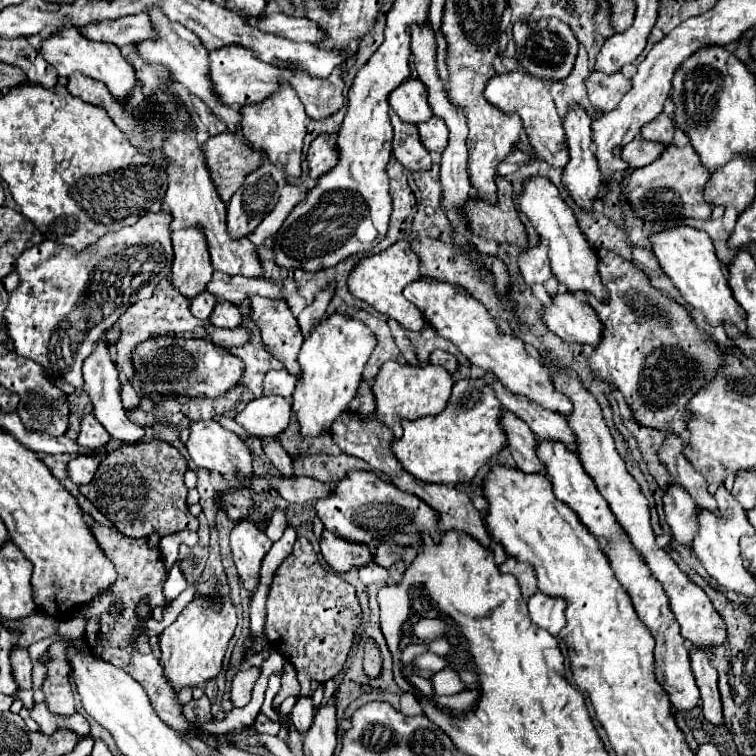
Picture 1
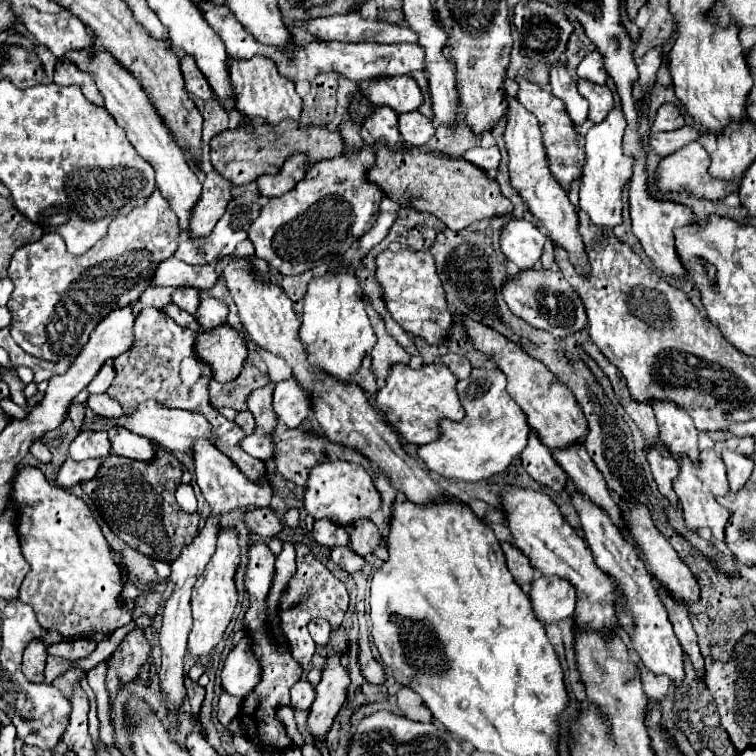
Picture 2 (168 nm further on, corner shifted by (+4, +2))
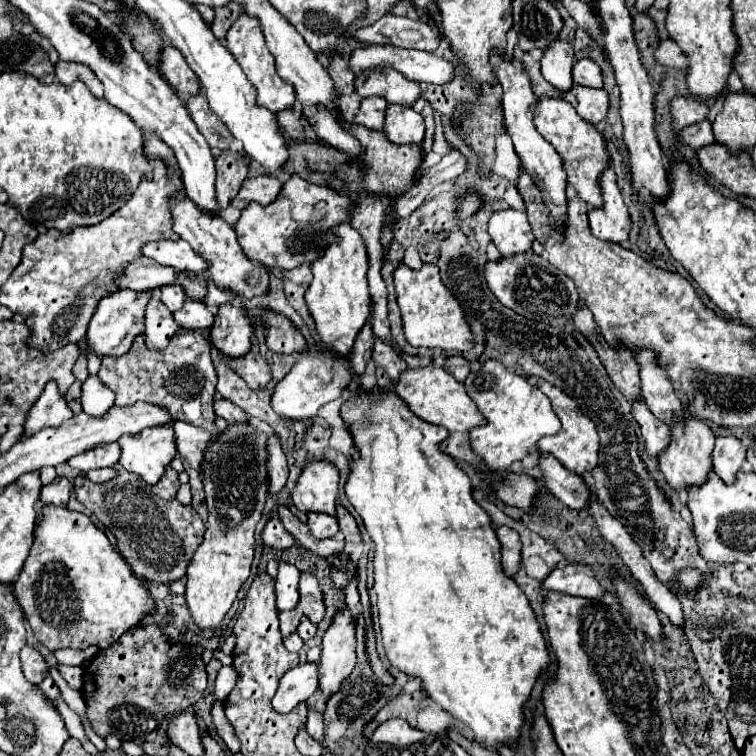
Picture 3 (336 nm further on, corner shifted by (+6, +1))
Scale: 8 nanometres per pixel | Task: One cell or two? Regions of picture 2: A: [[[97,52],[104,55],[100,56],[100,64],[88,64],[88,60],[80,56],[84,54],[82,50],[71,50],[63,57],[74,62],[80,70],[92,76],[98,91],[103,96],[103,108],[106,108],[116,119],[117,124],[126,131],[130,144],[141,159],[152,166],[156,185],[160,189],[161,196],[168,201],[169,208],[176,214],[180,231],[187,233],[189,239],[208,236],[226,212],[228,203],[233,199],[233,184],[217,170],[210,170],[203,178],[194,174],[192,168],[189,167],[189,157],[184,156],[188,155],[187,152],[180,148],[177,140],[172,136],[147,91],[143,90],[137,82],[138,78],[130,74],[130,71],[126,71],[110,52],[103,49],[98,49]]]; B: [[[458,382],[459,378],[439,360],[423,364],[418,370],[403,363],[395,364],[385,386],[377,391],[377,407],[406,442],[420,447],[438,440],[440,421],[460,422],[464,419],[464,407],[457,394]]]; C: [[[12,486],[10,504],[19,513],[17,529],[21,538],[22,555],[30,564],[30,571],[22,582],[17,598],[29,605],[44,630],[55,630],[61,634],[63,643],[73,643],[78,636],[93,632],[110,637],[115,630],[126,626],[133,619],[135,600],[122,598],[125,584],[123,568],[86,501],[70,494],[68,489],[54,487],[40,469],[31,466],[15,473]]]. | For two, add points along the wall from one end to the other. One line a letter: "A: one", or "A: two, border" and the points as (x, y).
A: two, border (202, 178), (201, 194), (191, 213), (187, 233)
B: one
C: one

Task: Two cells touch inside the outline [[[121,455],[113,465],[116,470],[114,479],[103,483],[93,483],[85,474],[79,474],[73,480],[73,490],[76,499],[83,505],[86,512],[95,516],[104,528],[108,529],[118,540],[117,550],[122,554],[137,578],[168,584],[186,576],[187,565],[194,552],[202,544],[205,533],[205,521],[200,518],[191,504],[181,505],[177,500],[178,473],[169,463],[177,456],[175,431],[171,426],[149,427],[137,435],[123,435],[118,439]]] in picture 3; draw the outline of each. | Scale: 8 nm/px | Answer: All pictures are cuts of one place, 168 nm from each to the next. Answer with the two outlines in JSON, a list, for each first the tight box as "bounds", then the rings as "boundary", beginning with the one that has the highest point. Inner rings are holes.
[{"bounds":[117,425,178,486],"boundary":[[[168,425],[149,427],[137,435],[123,435],[118,445],[121,455],[117,463],[150,486],[157,485],[167,465],[178,455],[175,431]]]},{"bounds":[73,463,205,584],"boundary":[[[115,463],[113,469],[116,470],[114,479],[103,483],[93,483],[87,475],[79,474],[73,480],[76,499],[83,505],[86,512],[95,516],[99,523],[118,540],[117,550],[122,554],[126,564],[137,575],[137,578],[168,584],[169,581],[177,581],[177,579],[186,576],[187,565],[198,546],[202,544],[205,521],[200,518],[191,504],[181,505],[181,502],[177,500],[177,492],[180,488],[178,473],[168,464],[157,485],[150,486],[143,482],[142,477],[135,476],[135,473],[131,473],[131,471],[126,471],[119,463]]]}]

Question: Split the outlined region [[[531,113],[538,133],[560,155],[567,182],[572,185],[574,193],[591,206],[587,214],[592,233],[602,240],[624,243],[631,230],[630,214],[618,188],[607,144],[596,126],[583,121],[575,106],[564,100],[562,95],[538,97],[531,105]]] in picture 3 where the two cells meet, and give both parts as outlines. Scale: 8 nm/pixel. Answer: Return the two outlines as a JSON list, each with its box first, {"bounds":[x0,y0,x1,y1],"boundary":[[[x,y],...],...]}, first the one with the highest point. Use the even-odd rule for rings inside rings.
[{"bounds":[531,95,611,208],"boundary":[[[562,95],[538,97],[536,103],[531,105],[531,113],[538,133],[549,141],[560,155],[567,182],[572,185],[576,196],[591,207],[601,208],[599,178],[610,163],[611,155],[596,126],[583,121],[582,117],[578,116],[575,106],[564,100]]]},{"bounds":[587,163,631,244],"boundary":[[[611,163],[601,173],[599,186],[602,205],[601,208],[591,207],[587,213],[590,230],[599,239],[615,244],[624,243],[630,234],[631,220]]]}]

